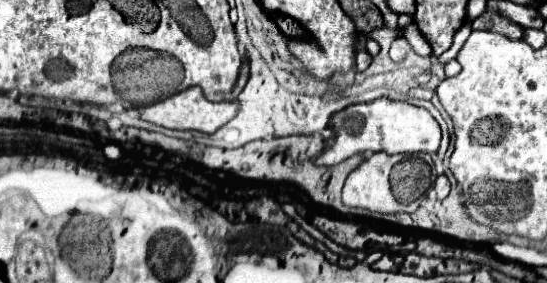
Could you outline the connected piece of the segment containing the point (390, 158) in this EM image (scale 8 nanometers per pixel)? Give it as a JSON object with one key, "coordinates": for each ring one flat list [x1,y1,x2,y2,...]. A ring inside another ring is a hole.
{"coordinates":[[373,153,345,179,343,203,347,207,361,207,377,213,401,213,409,211,409,205,401,205,389,185,391,167,401,161,401,155]]}

